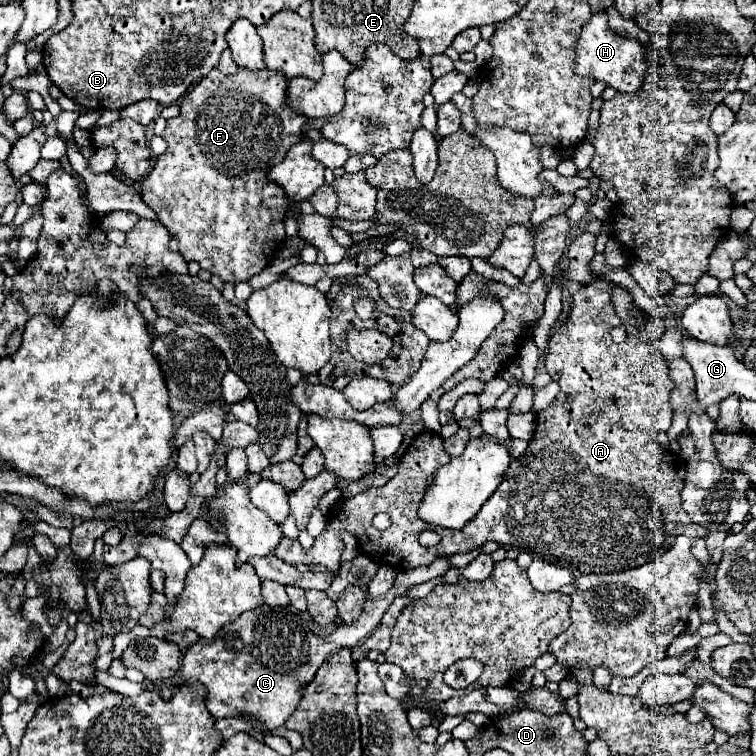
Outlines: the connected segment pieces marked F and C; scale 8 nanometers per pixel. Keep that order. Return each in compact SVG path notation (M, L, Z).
M213 68L183 98L181 114L167 120L163 132L167 150L155 158L151 174L141 184L143 202L155 210L169 234L177 238L185 260L197 262L225 284L239 284L259 274L271 262L273 250L277 252L281 240L285 240L285 210L289 200L283 188L269 180L269 172L295 142L301 142L303 124L307 122L305 116L285 106L285 88L285 76L269 68L259 72L239 68L233 76L225 76Z
M437 558L429 566L399 572L393 588L383 598L365 602L359 620L351 626L337 626L331 636L317 636L303 624L299 614L287 608L271 608L269 604L261 604L261 608L243 612L243 616L239 616L237 620L225 624L213 640L199 640L197 644L189 646L181 666L183 680L187 684L193 684L195 680L207 690L205 706L213 714L213 718L229 718L237 712L247 712L261 720L267 730L279 728L297 708L303 688L313 680L317 668L327 656L331 656L339 648L357 646L379 626L381 616L397 596L403 596L407 588L415 584L443 576L447 568L447 560Z

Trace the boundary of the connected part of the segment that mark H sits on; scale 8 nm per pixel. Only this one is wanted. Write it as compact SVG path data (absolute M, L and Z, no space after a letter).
M605 10L593 12L589 22L583 26L579 40L575 44L577 50L577 68L575 72L591 76L595 80L605 82L607 86L613 86L617 92L635 92L639 90L643 78L645 78L645 52L643 46L637 40L619 36L617 32L611 32L607 26L607 14Z

